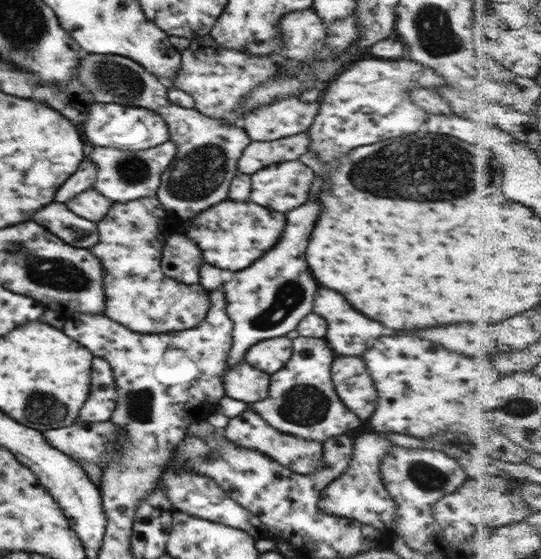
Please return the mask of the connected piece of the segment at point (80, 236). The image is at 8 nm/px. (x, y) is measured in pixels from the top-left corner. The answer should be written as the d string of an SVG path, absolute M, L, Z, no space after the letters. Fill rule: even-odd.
M49 204L35 212L33 220L75 248L91 248L99 242L97 224L75 216L65 204Z

